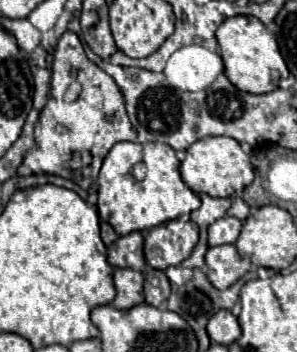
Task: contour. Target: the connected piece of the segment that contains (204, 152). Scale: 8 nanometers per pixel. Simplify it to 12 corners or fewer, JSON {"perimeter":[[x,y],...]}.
{"perimeter":[[230,136],[186,150],[190,190],[238,196],[254,180],[250,156]]}

